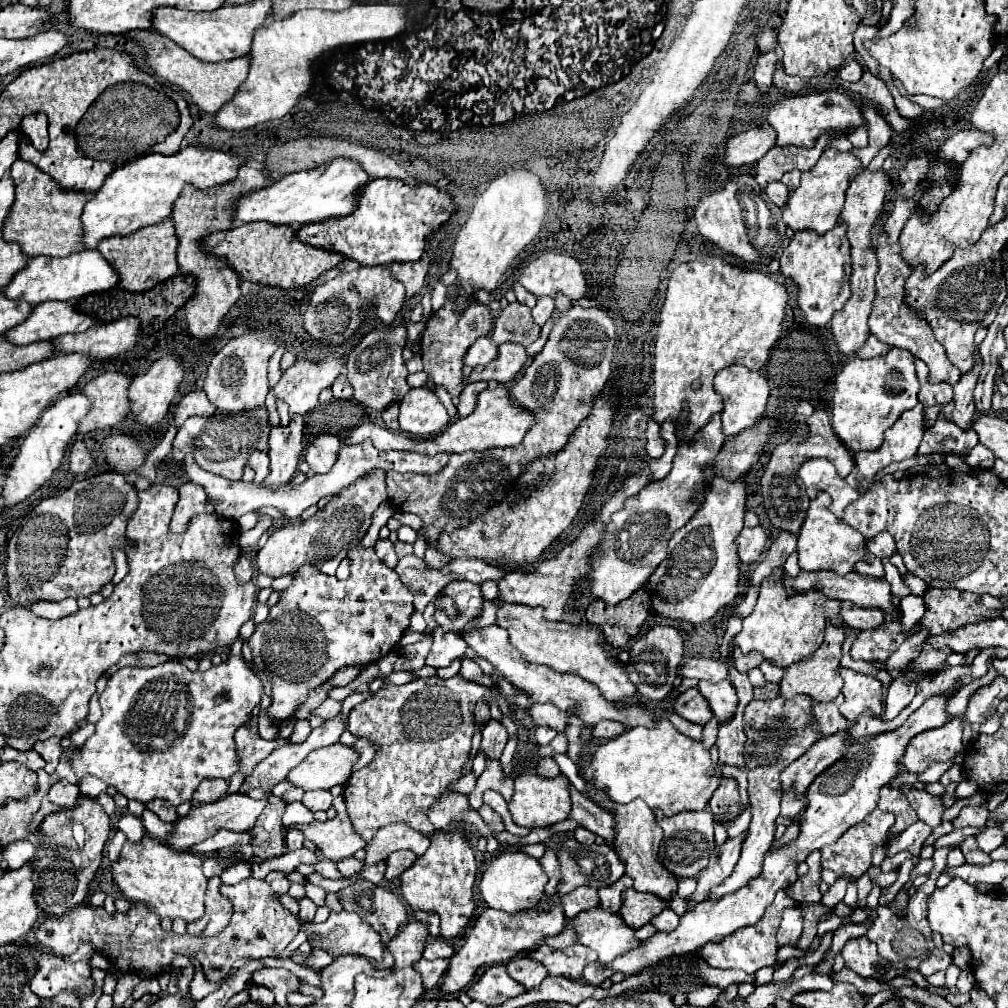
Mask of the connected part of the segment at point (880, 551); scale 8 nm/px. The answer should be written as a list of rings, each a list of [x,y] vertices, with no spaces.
[[[882,532],[878,534],[874,540],[868,540],[866,544],[868,552],[874,554],[876,558],[890,558],[892,554],[896,554],[896,544],[894,544],[894,538],[888,534],[888,532]]]

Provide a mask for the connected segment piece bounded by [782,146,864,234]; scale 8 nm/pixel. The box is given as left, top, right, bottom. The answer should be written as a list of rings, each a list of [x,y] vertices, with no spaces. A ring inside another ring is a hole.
[[[826,148],[820,156],[818,164],[802,174],[800,188],[790,192],[788,204],[782,208],[782,218],[792,230],[816,230],[818,234],[824,234],[826,230],[832,230],[838,218],[838,212],[842,210],[842,200],[846,194],[846,186],[850,180],[862,172],[860,160],[852,152],[840,152],[836,148]]]

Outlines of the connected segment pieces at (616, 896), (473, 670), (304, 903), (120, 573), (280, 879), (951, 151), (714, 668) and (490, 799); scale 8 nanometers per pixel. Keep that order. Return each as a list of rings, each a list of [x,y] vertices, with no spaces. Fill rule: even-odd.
[[[622,876],[618,882],[614,882],[612,886],[606,886],[602,890],[598,890],[598,896],[600,896],[600,906],[604,910],[610,910],[610,912],[618,912],[620,906],[622,906],[622,894],[624,890],[628,890],[632,884],[630,884],[630,878],[628,876]]]
[[[464,658],[464,660],[462,660],[460,676],[462,676],[462,678],[466,678],[466,680],[472,680],[472,682],[484,684],[484,686],[488,686],[488,688],[492,688],[492,686],[494,686],[492,676],[484,674],[484,672],[482,672],[482,668],[480,668],[474,660],[468,660],[468,658]]]
[[[302,898],[302,900],[298,900],[298,904],[300,904],[300,916],[298,916],[300,922],[310,922],[314,918],[318,906],[310,898]]]
[[[120,550],[114,552],[114,558],[116,558],[116,574],[112,578],[112,584],[118,586],[124,580],[124,576],[128,574],[128,560],[126,560],[126,554]]]
[[[270,872],[270,874],[266,876],[266,882],[274,888],[276,894],[284,894],[284,892],[288,892],[288,888],[290,888],[290,882],[288,882],[286,876],[288,876],[286,872]]]
[[[964,130],[954,134],[952,138],[948,138],[938,150],[936,156],[944,158],[944,160],[954,160],[956,164],[962,164],[962,160],[968,158],[968,154],[978,148],[978,146],[990,146],[994,144],[994,136],[982,130]]]
[[[690,658],[682,666],[682,676],[708,680],[708,682],[716,684],[716,682],[722,682],[728,678],[728,670],[730,670],[730,664],[726,664],[726,662],[706,660],[706,658]]]
[[[494,790],[484,792],[484,804],[488,804],[488,806],[504,820],[506,832],[510,832],[510,834],[514,834],[514,836],[526,836],[526,834],[530,832],[528,828],[518,828],[518,826],[512,822],[512,816],[510,816],[510,812],[508,812],[508,806],[506,806],[502,794],[498,794],[498,792],[494,792]]]

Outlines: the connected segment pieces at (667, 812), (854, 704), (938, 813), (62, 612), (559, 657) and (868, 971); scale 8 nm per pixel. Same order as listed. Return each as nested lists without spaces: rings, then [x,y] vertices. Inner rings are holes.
[[[666,718],[656,724],[656,728],[630,728],[622,736],[608,740],[606,744],[598,746],[598,750],[592,754],[586,768],[580,770],[580,776],[590,782],[594,788],[602,790],[606,788],[606,796],[616,804],[628,804],[636,798],[642,798],[652,810],[660,808],[664,816],[674,816],[682,810],[704,810],[710,796],[718,788],[720,776],[712,774],[712,770],[720,770],[720,764],[712,768],[710,752],[702,746],[702,742],[694,742],[686,736],[682,736]]]
[[[840,668],[840,676],[844,680],[844,686],[842,686],[844,704],[840,706],[840,714],[848,722],[854,724],[858,716],[862,716],[866,710],[870,710],[872,714],[882,712],[884,688],[880,680],[848,668]]]
[[[902,784],[900,792],[908,798],[908,802],[914,806],[918,818],[926,822],[928,826],[938,826],[942,822],[942,800],[938,796],[912,790],[912,784]]]
[[[66,598],[62,602],[38,602],[38,604],[32,604],[32,612],[36,616],[48,618],[48,620],[60,620],[64,616],[70,616],[76,610],[78,610],[78,604],[76,604],[74,598]]]
[[[506,604],[506,608],[498,608],[498,620],[496,624],[510,634],[510,642],[516,650],[522,652],[522,656],[536,664],[546,664],[548,668],[556,672],[566,674],[578,674],[580,678],[596,684],[602,692],[602,696],[610,702],[620,702],[626,696],[636,694],[636,688],[632,688],[624,666],[612,658],[604,646],[600,646],[602,634],[592,624],[566,624],[566,622],[548,622],[542,620],[542,608],[522,608],[516,604]]]
[[[866,936],[864,938],[854,938],[848,940],[846,946],[842,948],[842,956],[846,960],[846,968],[856,972],[862,978],[874,978],[880,982],[888,982],[896,976],[906,976],[908,968],[896,966],[888,960],[884,960],[876,948],[874,942],[870,942]]]

